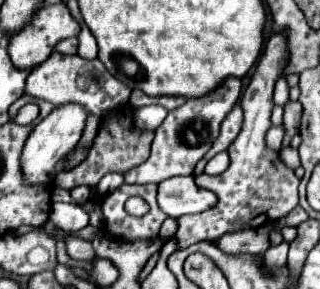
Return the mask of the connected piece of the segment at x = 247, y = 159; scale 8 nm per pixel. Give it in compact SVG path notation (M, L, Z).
M274 32L262 52L262 58L256 64L254 76L242 96L242 110L244 110L244 124L238 134L238 138L232 142L228 148L230 152L230 166L226 172L218 176L208 176L200 174L196 176L198 186L212 190L218 196L218 206L212 210L206 210L202 214L192 214L192 216L182 216L178 218L178 246L186 248L190 244L202 242L202 240L214 240L220 238L226 232L238 232L252 228L258 216L268 216L268 222L274 222L282 216L286 216L296 204L298 204L298 184L300 180L296 178L294 170L286 168L278 152L272 152L264 146L264 136L268 128L272 126L270 114L274 108L274 84L280 78L282 70L286 68L290 58L288 44L286 44L286 34L284 32Z

